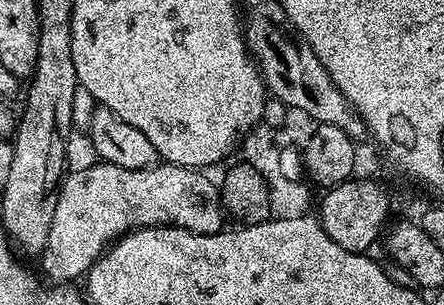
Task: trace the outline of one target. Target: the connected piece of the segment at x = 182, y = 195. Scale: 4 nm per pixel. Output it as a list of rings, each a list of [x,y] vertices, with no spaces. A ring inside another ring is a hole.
[[[94,161],[91,167],[82,167],[71,175],[69,172],[58,187],[56,210],[52,213],[52,225],[48,225],[48,241],[40,256],[41,274],[58,285],[81,280],[115,239],[122,238],[129,231],[139,231],[141,227],[179,227],[197,235],[214,235],[223,230],[220,187],[206,175],[209,174],[205,170],[165,161],[144,169],[120,169],[120,165]]]

